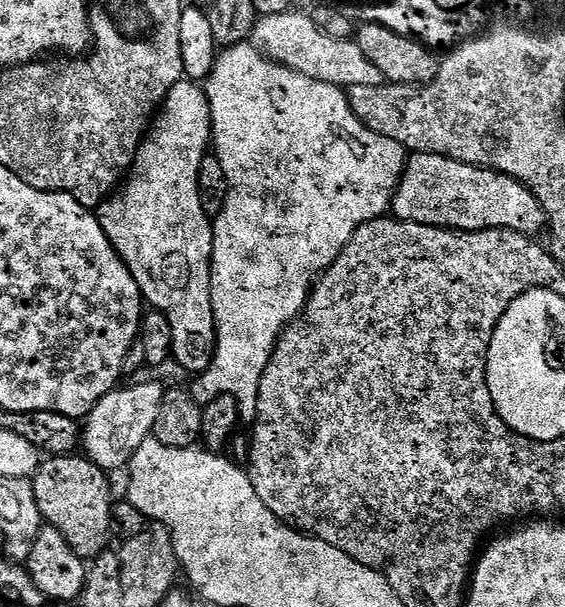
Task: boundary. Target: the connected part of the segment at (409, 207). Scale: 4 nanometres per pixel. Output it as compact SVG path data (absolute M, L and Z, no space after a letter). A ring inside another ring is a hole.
M412 153L392 195L390 213L395 220L422 223L439 229L473 233L483 229L509 229L533 235L545 232L548 216L538 199L510 175L483 169L437 153Z

